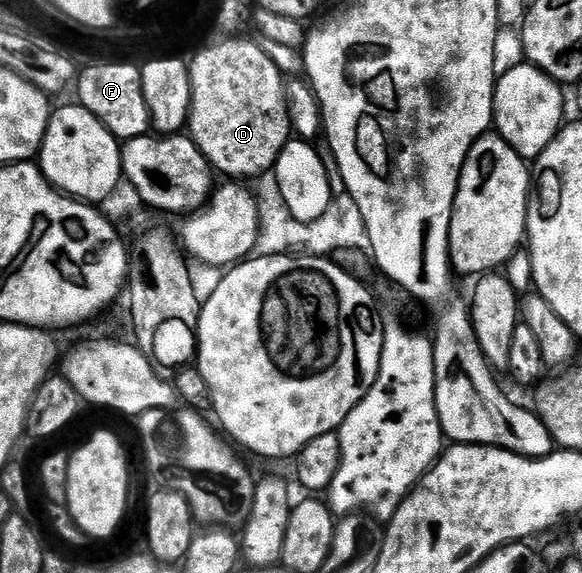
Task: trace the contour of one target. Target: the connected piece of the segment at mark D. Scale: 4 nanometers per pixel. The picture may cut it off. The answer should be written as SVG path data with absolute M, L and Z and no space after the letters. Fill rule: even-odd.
M231 39L228 44L210 49L198 59L192 57L188 74L192 84L192 112L188 114L187 128L213 170L217 174L225 173L228 176L225 178L228 179L256 179L260 174L271 170L279 153L294 133L284 99L285 80L278 66L252 39L240 46Z

